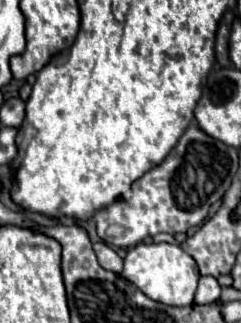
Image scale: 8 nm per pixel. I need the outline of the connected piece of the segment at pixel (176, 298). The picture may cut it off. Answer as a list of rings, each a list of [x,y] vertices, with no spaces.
[[[139,243],[125,257],[125,269],[121,271],[125,279],[129,279],[137,289],[141,289],[149,299],[159,301],[163,305],[185,307],[193,305],[199,271],[197,263],[191,255],[187,255],[179,245],[169,243]]]

